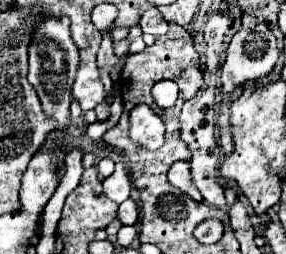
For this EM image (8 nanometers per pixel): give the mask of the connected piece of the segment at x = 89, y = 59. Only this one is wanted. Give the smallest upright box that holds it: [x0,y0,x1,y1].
[72,45,106,111]

